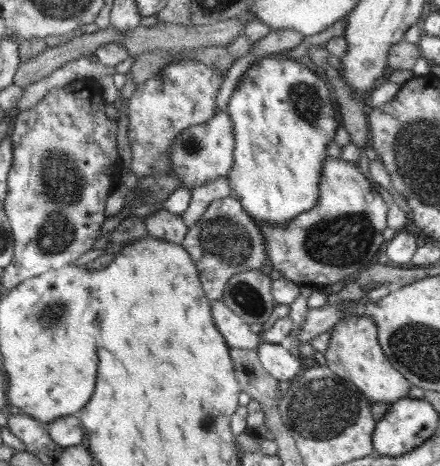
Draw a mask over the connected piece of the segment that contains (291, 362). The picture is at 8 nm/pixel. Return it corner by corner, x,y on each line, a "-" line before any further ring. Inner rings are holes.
260,343
257,347
260,363
264,369
278,381
290,381
296,377
304,365
294,358
285,343

